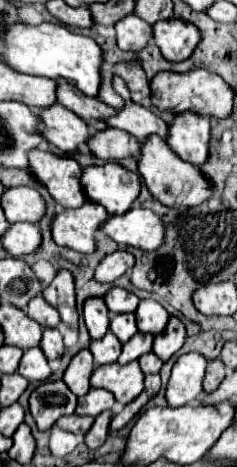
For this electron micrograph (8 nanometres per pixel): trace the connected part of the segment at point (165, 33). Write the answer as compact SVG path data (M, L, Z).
M174 17L154 23L152 33L152 39L160 47L164 59L168 61L188 59L200 41L200 31L192 23Z

